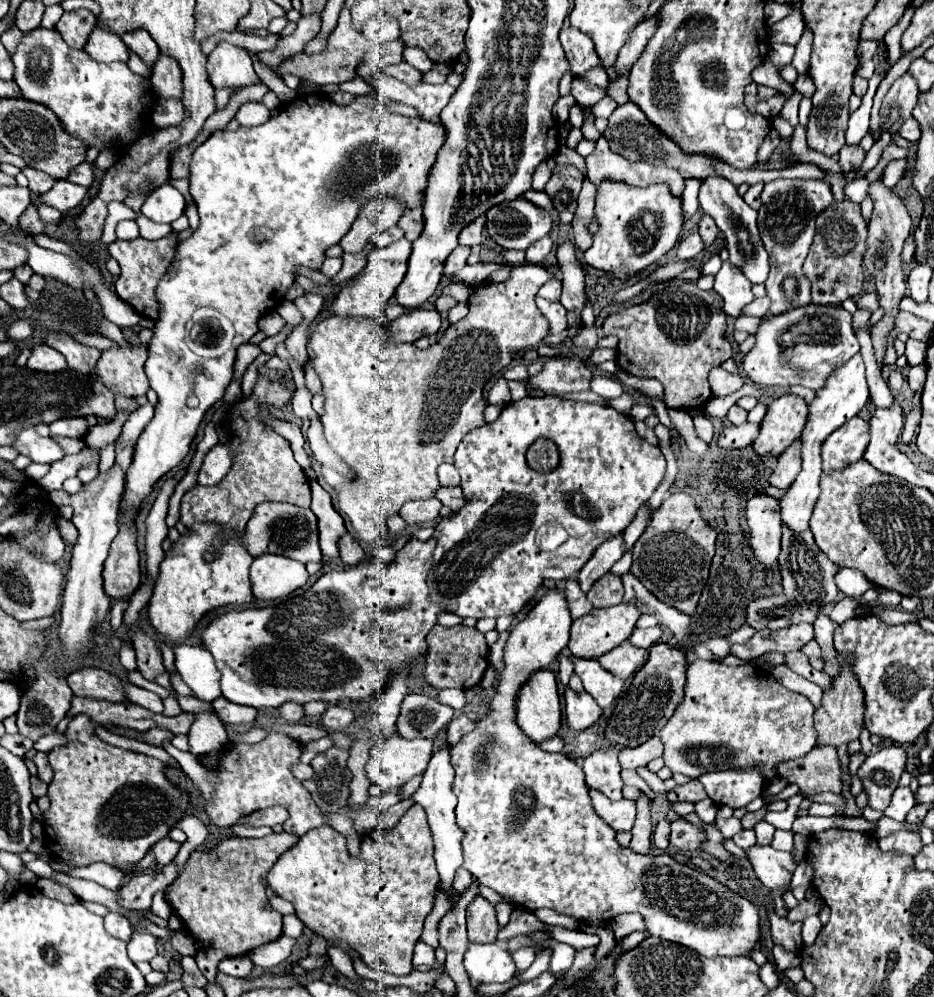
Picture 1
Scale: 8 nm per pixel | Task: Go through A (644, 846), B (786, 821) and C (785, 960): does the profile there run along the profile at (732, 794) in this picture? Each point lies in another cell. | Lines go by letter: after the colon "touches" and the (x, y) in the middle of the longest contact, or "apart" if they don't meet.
A: apart
B: apart
C: apart

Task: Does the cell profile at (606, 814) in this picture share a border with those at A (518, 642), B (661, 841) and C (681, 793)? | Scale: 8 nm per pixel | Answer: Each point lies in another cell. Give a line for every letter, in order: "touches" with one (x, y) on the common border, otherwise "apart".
A: touches (599, 815)
B: apart
C: apart

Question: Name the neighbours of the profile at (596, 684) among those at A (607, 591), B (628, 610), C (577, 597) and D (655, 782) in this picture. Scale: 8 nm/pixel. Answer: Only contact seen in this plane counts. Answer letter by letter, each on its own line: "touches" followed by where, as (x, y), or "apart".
A: apart
B: touches (583, 658)
C: apart
D: apart

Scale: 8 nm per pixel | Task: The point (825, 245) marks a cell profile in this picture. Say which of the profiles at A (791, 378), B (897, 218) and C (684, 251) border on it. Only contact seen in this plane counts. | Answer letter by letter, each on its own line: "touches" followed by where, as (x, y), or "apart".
A: touches (820, 304)
B: touches (866, 249)
C: apart

